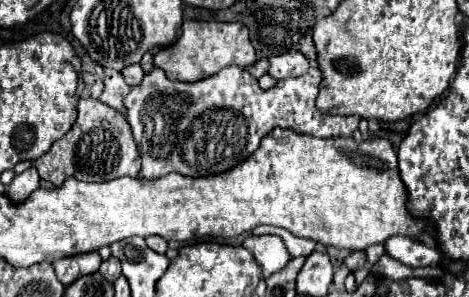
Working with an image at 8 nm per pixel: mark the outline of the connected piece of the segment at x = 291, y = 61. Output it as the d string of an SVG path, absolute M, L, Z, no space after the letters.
M287 52L283 56L273 56L273 58L269 58L269 64L271 64L269 74L275 80L301 76L303 72L309 70L309 60L301 52Z

